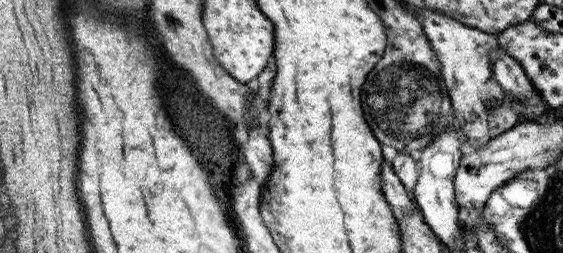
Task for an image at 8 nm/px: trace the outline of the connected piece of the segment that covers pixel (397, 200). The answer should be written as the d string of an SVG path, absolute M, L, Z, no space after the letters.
M383 163L383 169L381 169L380 180L383 185L383 193L385 193L385 199L387 203L391 205L394 216L402 217L404 213L410 213L416 209L413 198L407 194L405 186L398 180L397 175L393 172L393 166L391 163Z

